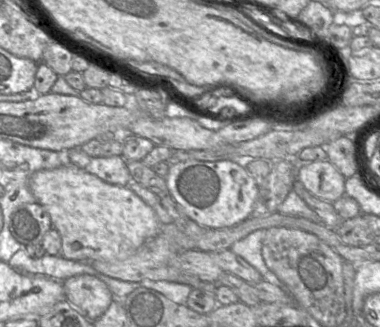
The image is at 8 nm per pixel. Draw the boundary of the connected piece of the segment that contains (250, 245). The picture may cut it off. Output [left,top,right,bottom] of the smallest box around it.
[230,229,289,295]

